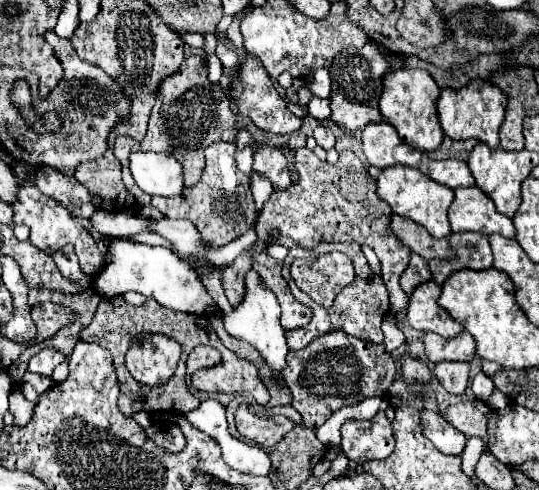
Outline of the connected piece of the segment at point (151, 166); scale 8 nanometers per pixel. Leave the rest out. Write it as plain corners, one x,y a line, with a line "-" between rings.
133,152
131,174
137,186
149,196
175,196
185,188
181,164
161,152

